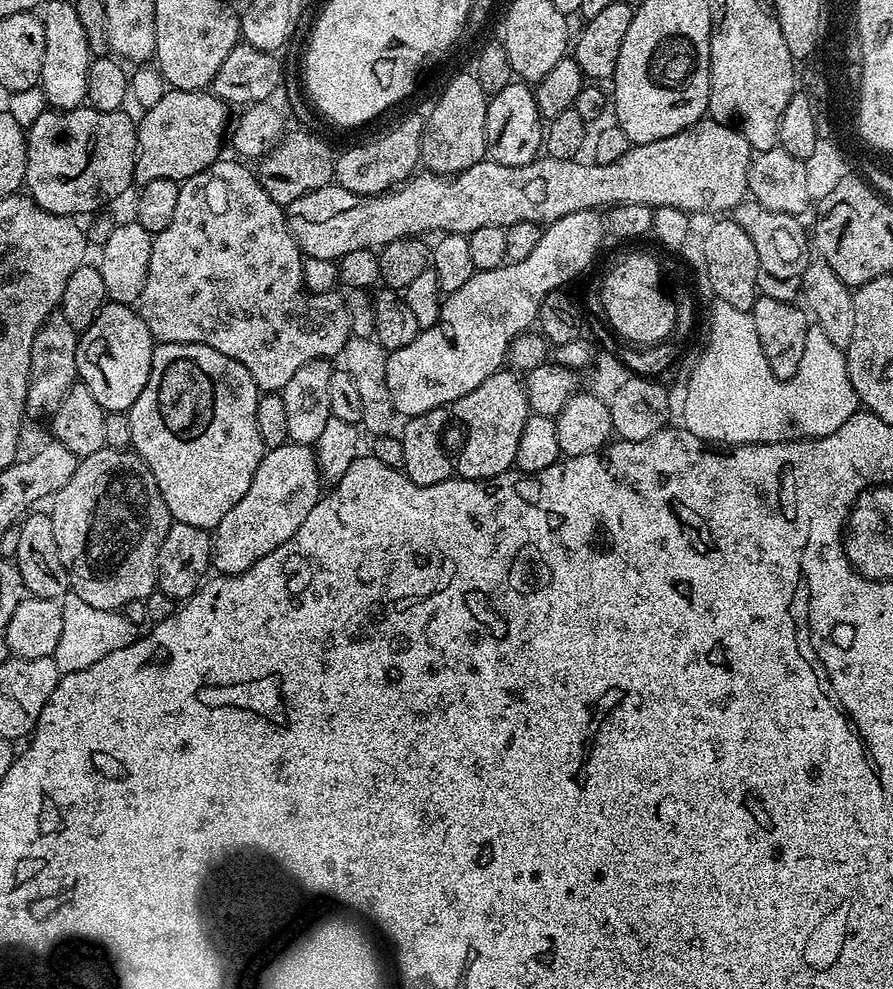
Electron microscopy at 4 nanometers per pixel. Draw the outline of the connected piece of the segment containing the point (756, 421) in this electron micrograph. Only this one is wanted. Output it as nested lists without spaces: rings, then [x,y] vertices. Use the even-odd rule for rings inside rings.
[[[716,300],[713,305],[712,321],[708,324],[708,341],[705,342],[704,349],[701,350],[700,357],[697,358],[696,365],[693,366],[692,373],[688,376],[688,385],[684,388],[684,420],[682,420],[682,426],[690,434],[707,440],[709,445],[712,446],[780,444],[784,440],[815,440],[818,436],[834,434],[834,430],[838,430],[838,426],[842,426],[842,422],[849,420],[861,407],[858,394],[854,390],[854,382],[850,382],[848,357],[845,349],[834,346],[834,342],[830,342],[830,337],[826,334],[826,330],[822,330],[818,326],[809,327],[806,334],[806,350],[802,350],[802,362],[798,362],[798,370],[789,380],[778,380],[766,362],[766,354],[762,350],[762,342],[758,342],[758,330],[754,326],[754,318],[751,312],[743,312],[738,310],[738,306],[730,306],[730,302],[722,302],[721,300]]]

